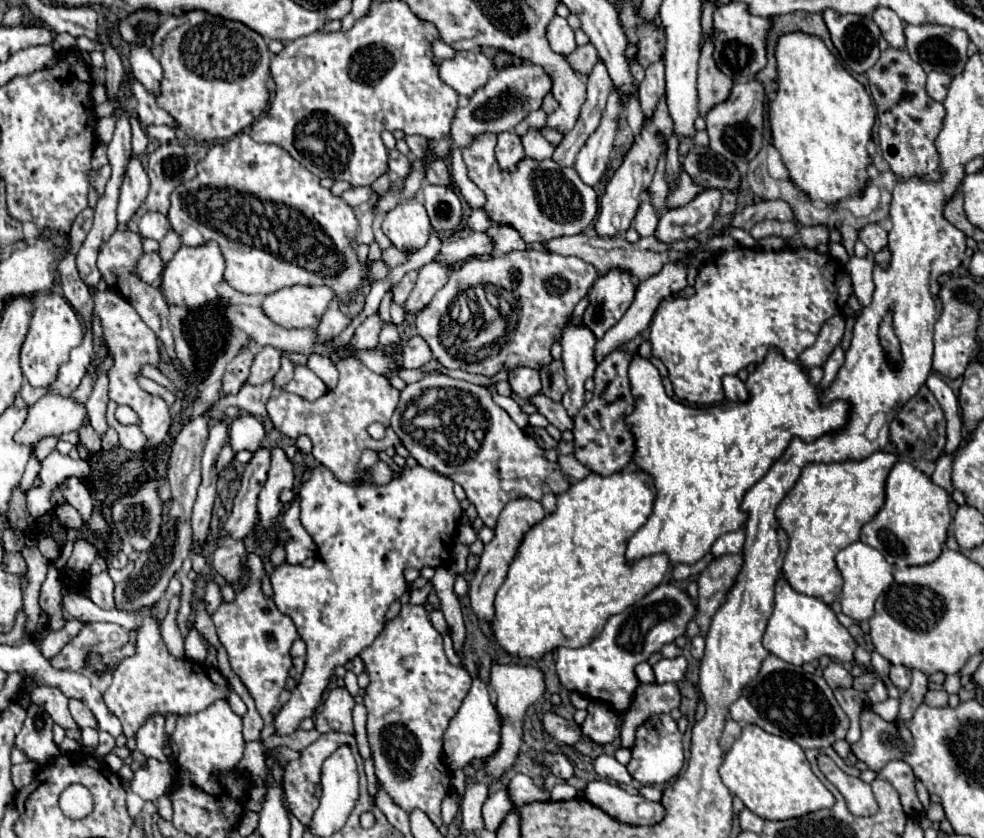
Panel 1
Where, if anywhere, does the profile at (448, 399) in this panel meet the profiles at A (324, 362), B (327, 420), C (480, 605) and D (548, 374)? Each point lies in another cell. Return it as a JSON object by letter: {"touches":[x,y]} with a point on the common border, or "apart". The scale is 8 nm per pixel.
{"A":"apart","B":{"touches":[395,409]},"C":{"touches":[509,502]},"D":"apart"}

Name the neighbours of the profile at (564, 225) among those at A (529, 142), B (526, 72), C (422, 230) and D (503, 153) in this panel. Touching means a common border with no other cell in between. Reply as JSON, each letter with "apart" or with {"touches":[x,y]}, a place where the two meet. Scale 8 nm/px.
{"A":{"touches":[536,159]},"B":{"touches":[479,135]},"C":"apart","D":{"touches":[498,163]}}

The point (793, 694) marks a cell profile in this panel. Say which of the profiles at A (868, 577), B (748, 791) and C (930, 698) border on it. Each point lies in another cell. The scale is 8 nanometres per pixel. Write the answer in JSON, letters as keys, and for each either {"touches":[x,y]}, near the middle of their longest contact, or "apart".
{"A":"apart","B":{"touches":[775,734]},"C":"apart"}

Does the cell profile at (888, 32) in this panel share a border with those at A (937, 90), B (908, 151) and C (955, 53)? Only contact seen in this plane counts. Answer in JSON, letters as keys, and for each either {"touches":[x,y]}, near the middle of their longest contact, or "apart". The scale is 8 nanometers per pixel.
{"A":"apart","B":{"touches":[896,49]},"C":{"touches":[904,37]}}

